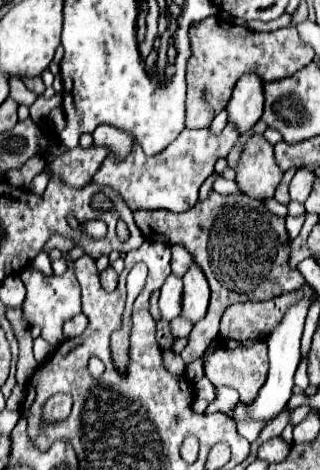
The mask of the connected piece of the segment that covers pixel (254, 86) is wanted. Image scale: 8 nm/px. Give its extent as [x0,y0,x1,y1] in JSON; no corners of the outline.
[227,75,263,133]

